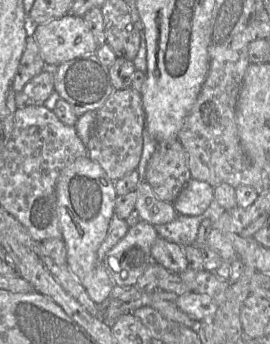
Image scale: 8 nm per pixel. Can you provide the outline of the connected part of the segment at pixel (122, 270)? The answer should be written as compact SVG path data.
M140 220L136 225L129 227L125 236L106 253L103 265L115 285L136 284L153 262L151 247L158 236L152 224Z

